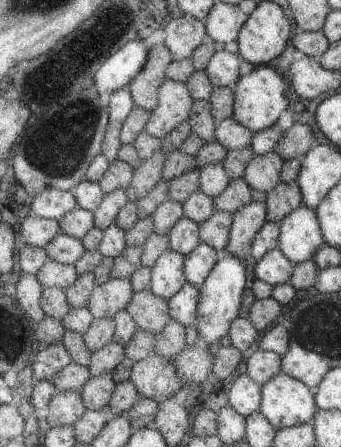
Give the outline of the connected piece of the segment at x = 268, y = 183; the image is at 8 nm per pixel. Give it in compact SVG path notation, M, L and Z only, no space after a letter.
M268 151L263 155L254 155L249 160L242 178L249 189L267 193L280 182L278 177L282 167L283 161L279 154Z

